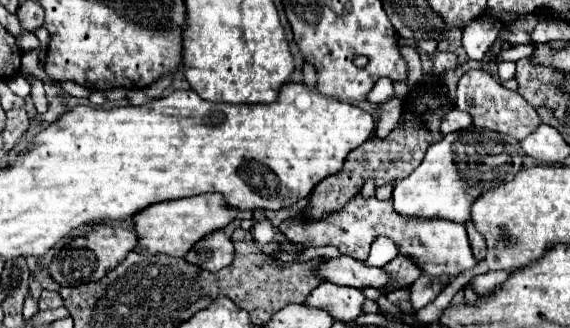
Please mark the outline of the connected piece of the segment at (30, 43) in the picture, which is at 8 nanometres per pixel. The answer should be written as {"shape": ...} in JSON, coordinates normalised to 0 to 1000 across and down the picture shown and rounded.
{"shape":[[[44,95],[39,110],[39,125],[30,125],[28,134],[33,146],[37,146],[39,159],[53,155],[56,149],[70,149],[68,152],[68,180],[72,180],[77,168],[77,152],[70,137],[63,107],[58,98]]]}

